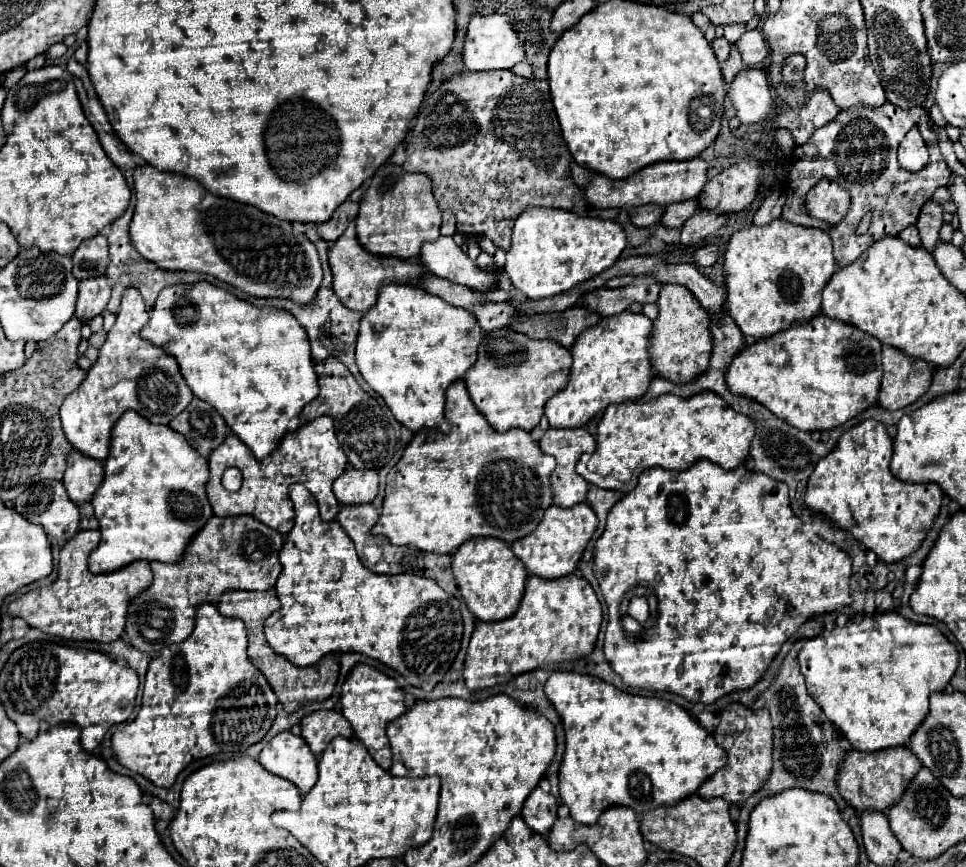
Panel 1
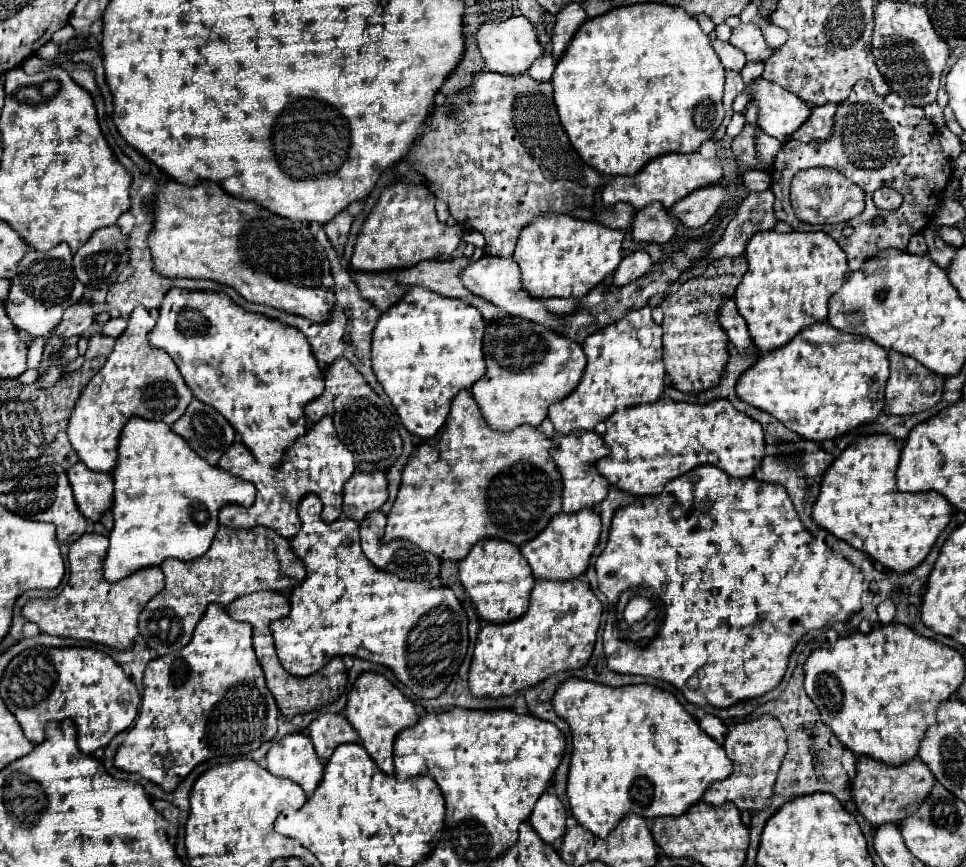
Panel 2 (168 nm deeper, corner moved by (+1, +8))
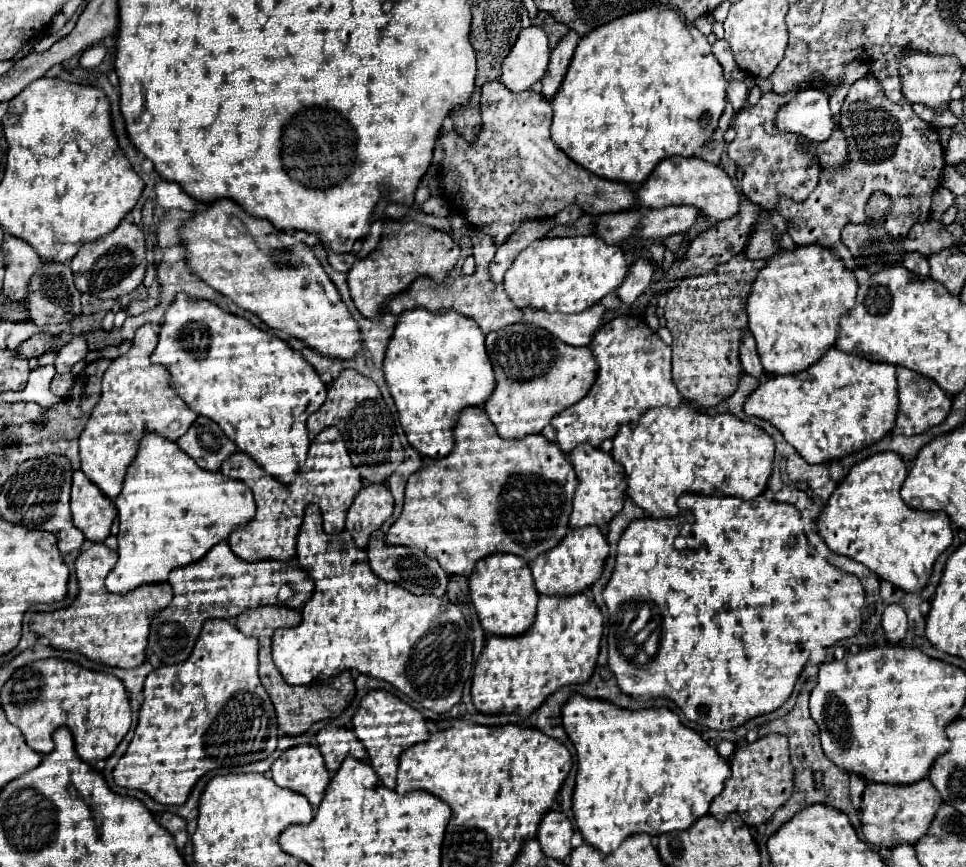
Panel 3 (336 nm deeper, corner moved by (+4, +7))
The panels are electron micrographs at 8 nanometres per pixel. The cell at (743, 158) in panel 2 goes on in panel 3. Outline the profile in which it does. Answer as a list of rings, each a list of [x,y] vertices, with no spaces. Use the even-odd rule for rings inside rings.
[[[768,91],[756,105],[744,105],[730,123],[730,127],[736,129],[736,139],[728,145],[728,155],[744,169],[744,179],[740,181],[742,193],[766,211],[772,211],[772,203],[778,201],[778,197],[804,201],[818,185],[818,159],[798,147],[798,135],[774,129],[778,107],[790,103],[796,93],[798,91],[790,91],[790,95],[774,95],[774,91]]]

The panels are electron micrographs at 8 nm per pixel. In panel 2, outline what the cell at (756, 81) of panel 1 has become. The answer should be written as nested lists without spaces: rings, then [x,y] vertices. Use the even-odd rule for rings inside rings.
[[[765,78],[747,84],[745,92],[759,110],[757,116],[761,130],[781,142],[787,142],[793,130],[811,114],[811,108],[803,100]]]

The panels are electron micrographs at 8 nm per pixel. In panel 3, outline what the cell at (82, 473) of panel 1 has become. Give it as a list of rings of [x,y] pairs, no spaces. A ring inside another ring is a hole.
[[[74,471],[72,521],[84,537],[92,543],[102,543],[110,535],[114,517],[114,503],[82,471]]]

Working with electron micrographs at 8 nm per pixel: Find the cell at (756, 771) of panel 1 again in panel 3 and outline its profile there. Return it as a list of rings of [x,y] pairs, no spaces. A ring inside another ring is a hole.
[[[770,733],[754,743],[738,747],[734,757],[730,759],[732,777],[724,783],[720,795],[714,797],[710,805],[710,815],[716,819],[726,819],[730,813],[738,813],[744,823],[750,827],[758,827],[768,823],[778,807],[782,807],[794,789],[794,767],[790,763],[788,739],[778,733]]]

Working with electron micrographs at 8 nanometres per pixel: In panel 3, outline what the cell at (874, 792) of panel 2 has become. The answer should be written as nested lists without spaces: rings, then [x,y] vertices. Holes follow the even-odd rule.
[[[922,779],[914,785],[902,785],[902,787],[868,783],[862,797],[862,809],[860,809],[862,833],[866,841],[876,847],[892,849],[900,843],[916,845],[916,841],[922,839],[922,835],[926,835],[940,805],[942,805],[942,797],[938,795],[930,779]]]

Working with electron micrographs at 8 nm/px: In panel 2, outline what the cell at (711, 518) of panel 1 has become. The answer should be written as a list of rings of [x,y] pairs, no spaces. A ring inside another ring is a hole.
[[[699,464],[697,468],[689,470],[689,474],[673,478],[671,482],[667,482],[663,486],[663,492],[657,496],[641,496],[641,498],[635,498],[635,502],[631,502],[627,506],[619,506],[613,514],[611,532],[609,532],[605,550],[599,554],[599,558],[595,562],[599,590],[607,596],[607,602],[611,606],[615,606],[621,592],[625,592],[627,588],[637,588],[637,586],[653,588],[663,604],[661,606],[663,608],[663,626],[653,632],[647,630],[647,632],[635,634],[633,640],[639,640],[635,644],[603,644],[605,656],[607,656],[607,666],[619,674],[639,674],[639,676],[651,676],[651,678],[669,682],[675,688],[679,688],[689,702],[693,702],[697,706],[711,704],[715,708],[727,708],[741,700],[757,698],[757,696],[769,692],[771,688],[775,688],[781,682],[781,678],[787,670],[789,654],[791,654],[793,646],[803,638],[803,634],[807,634],[809,630],[817,630],[831,622],[845,622],[845,620],[849,620],[851,614],[861,610],[863,572],[857,566],[853,566],[847,558],[832,554],[834,551],[828,546],[814,547],[814,542],[813,534],[805,530],[803,522],[799,520],[799,516],[791,504],[791,498],[787,496],[787,490],[783,486],[777,486],[773,482],[757,482],[755,478],[731,478],[729,474],[725,474],[723,470],[719,470],[713,464]]]

